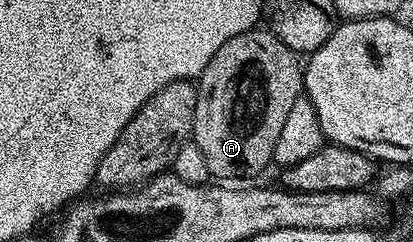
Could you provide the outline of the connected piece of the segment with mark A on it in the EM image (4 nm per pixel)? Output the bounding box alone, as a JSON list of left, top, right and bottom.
[191,31,305,182]

